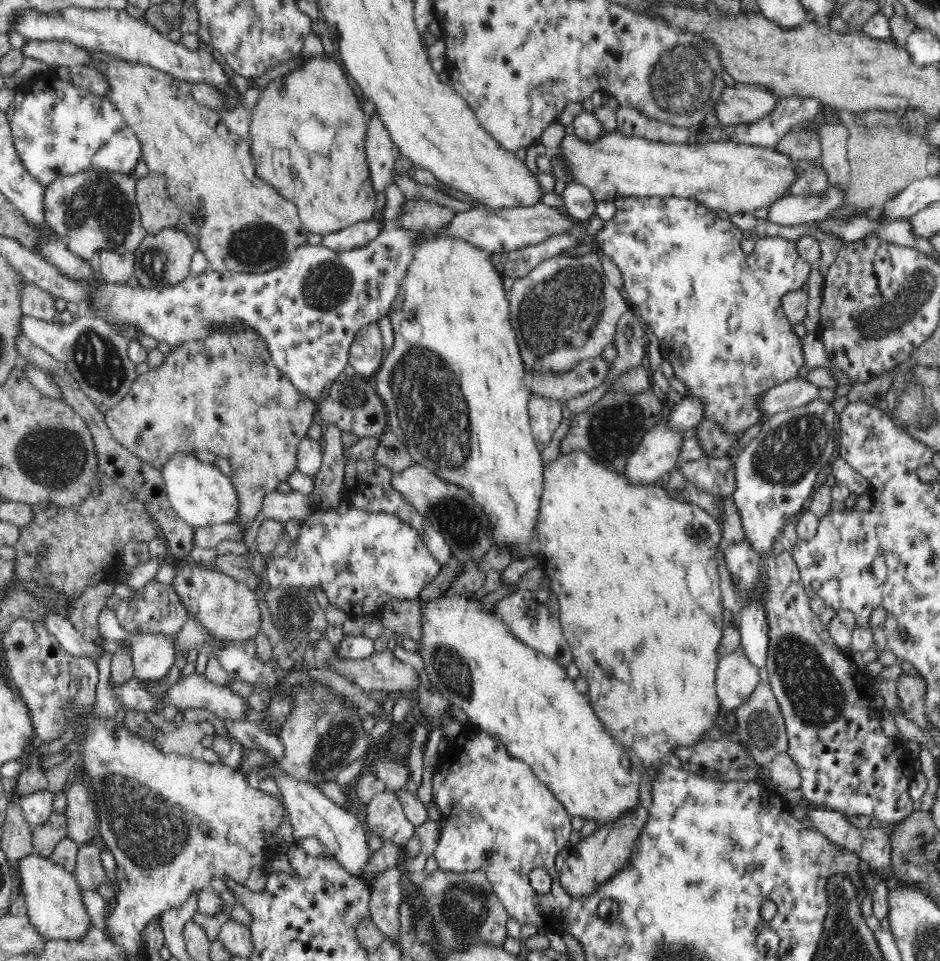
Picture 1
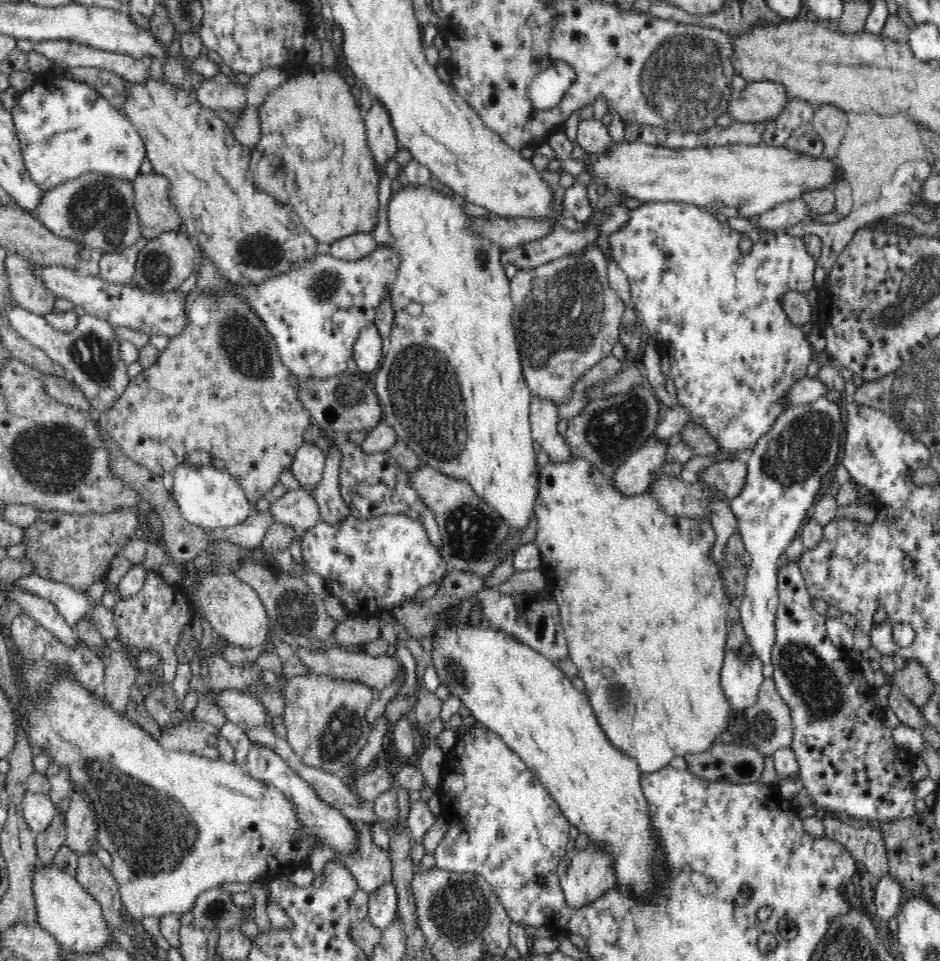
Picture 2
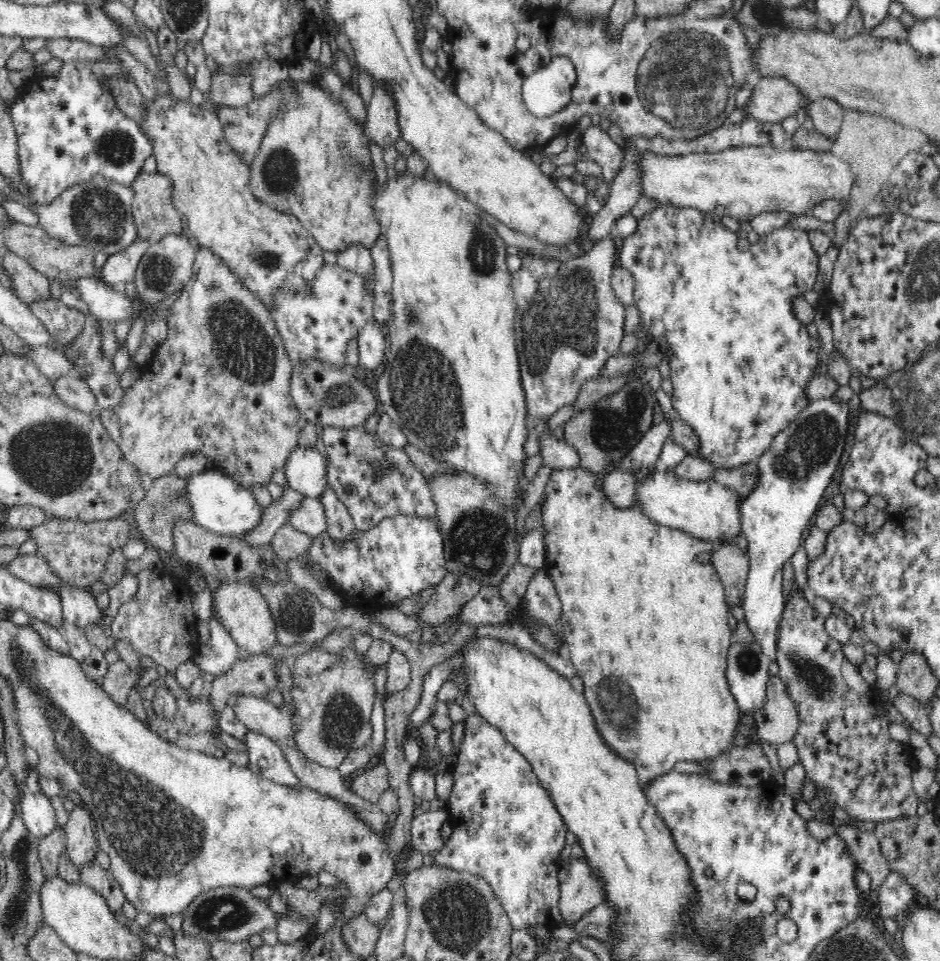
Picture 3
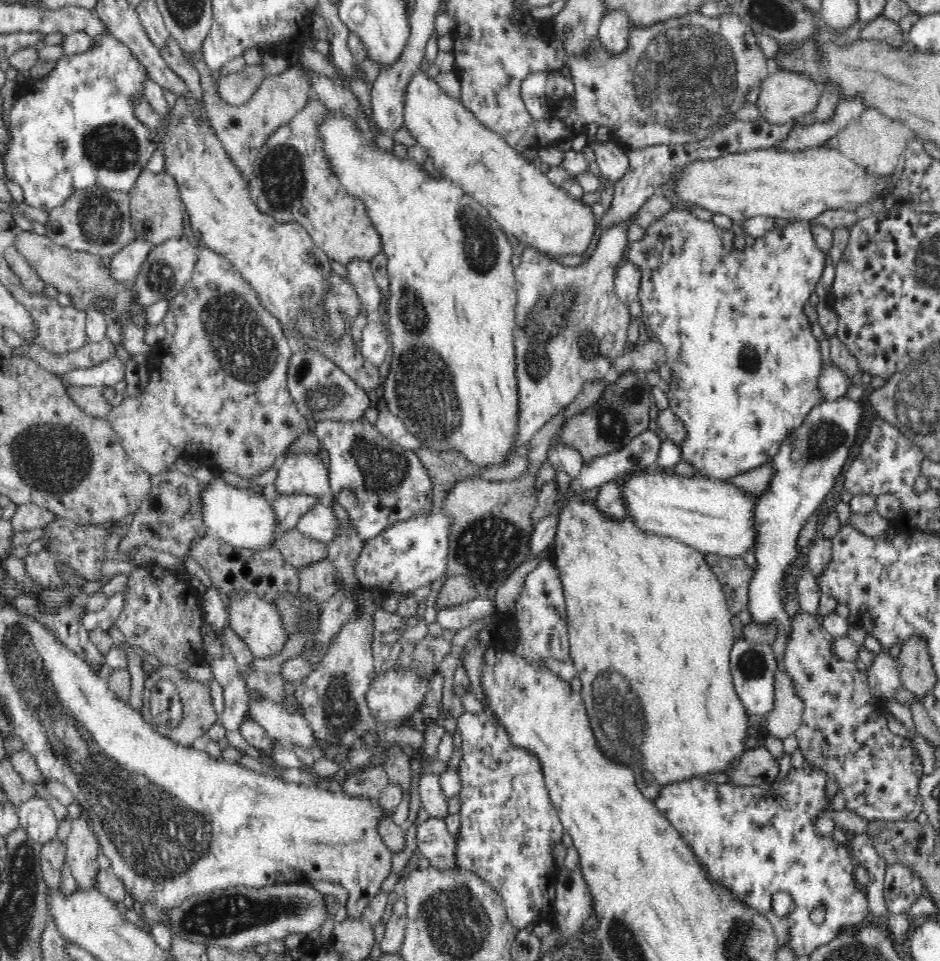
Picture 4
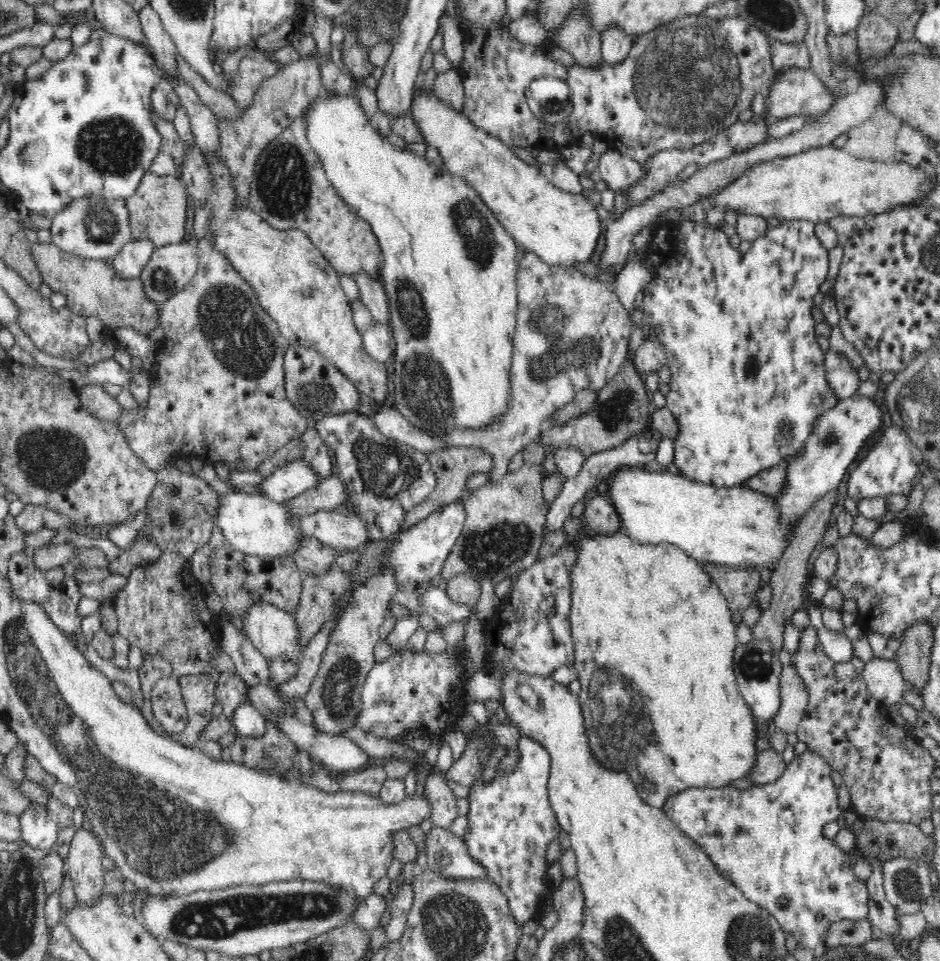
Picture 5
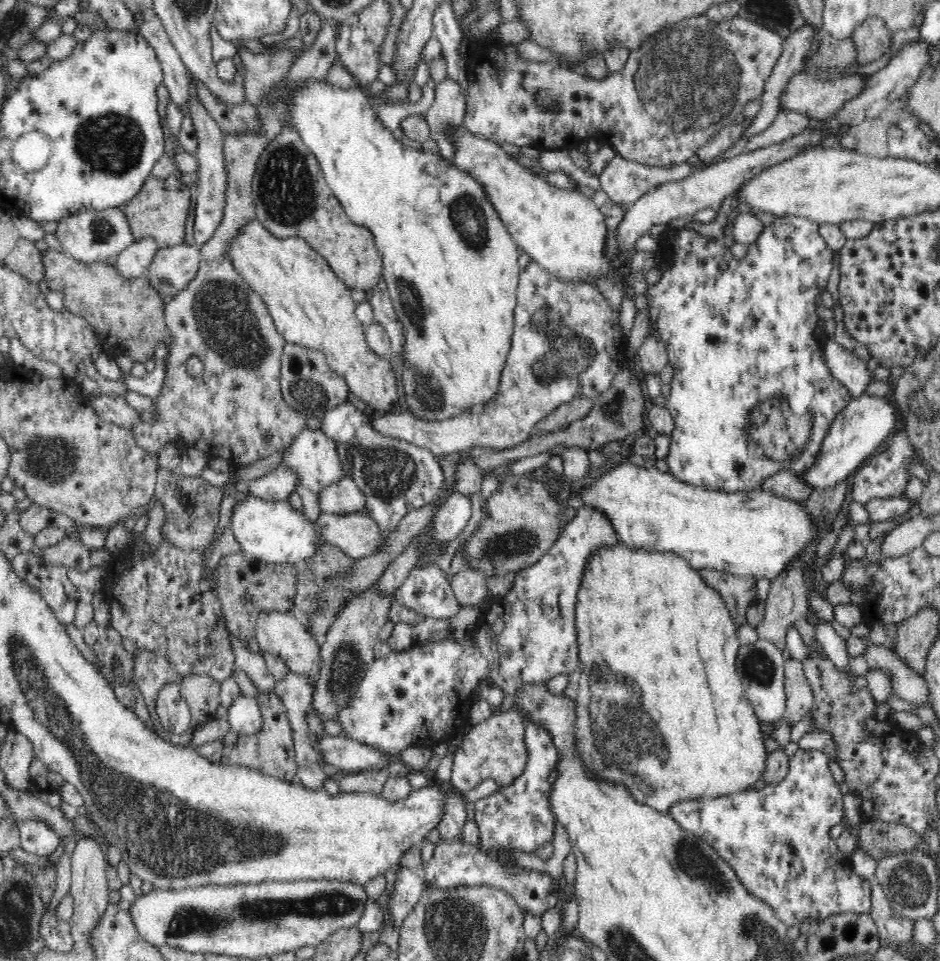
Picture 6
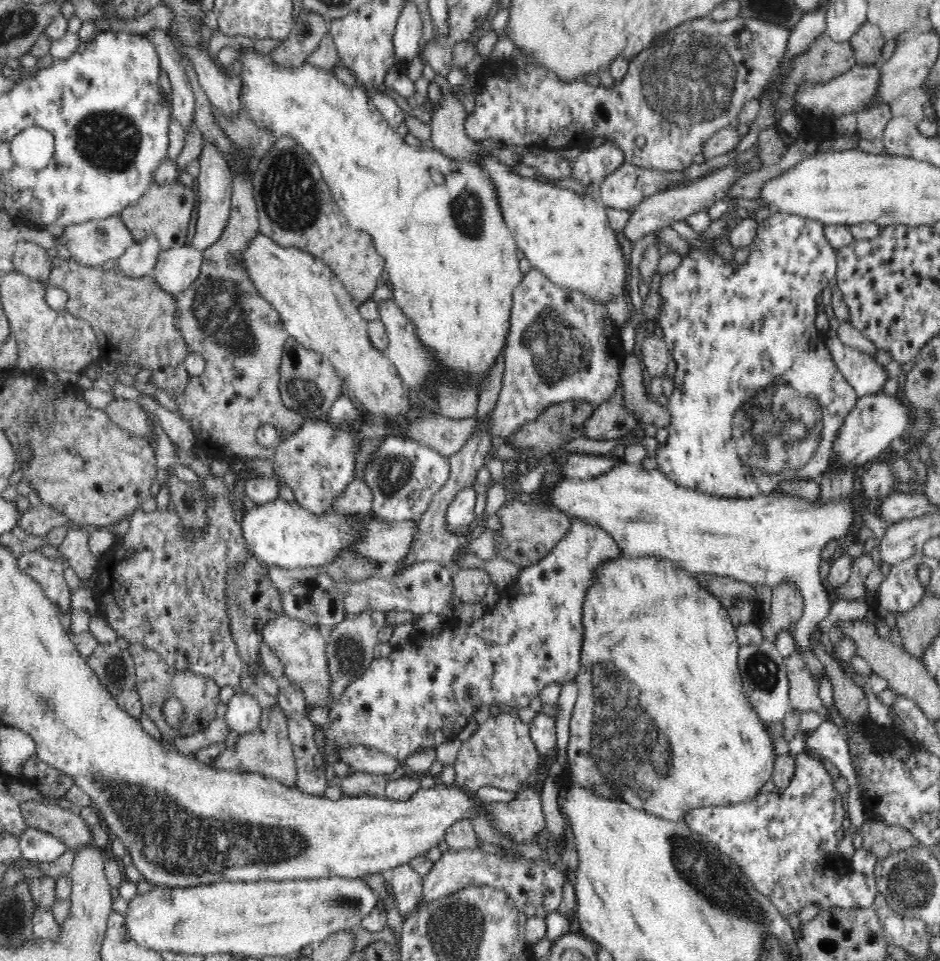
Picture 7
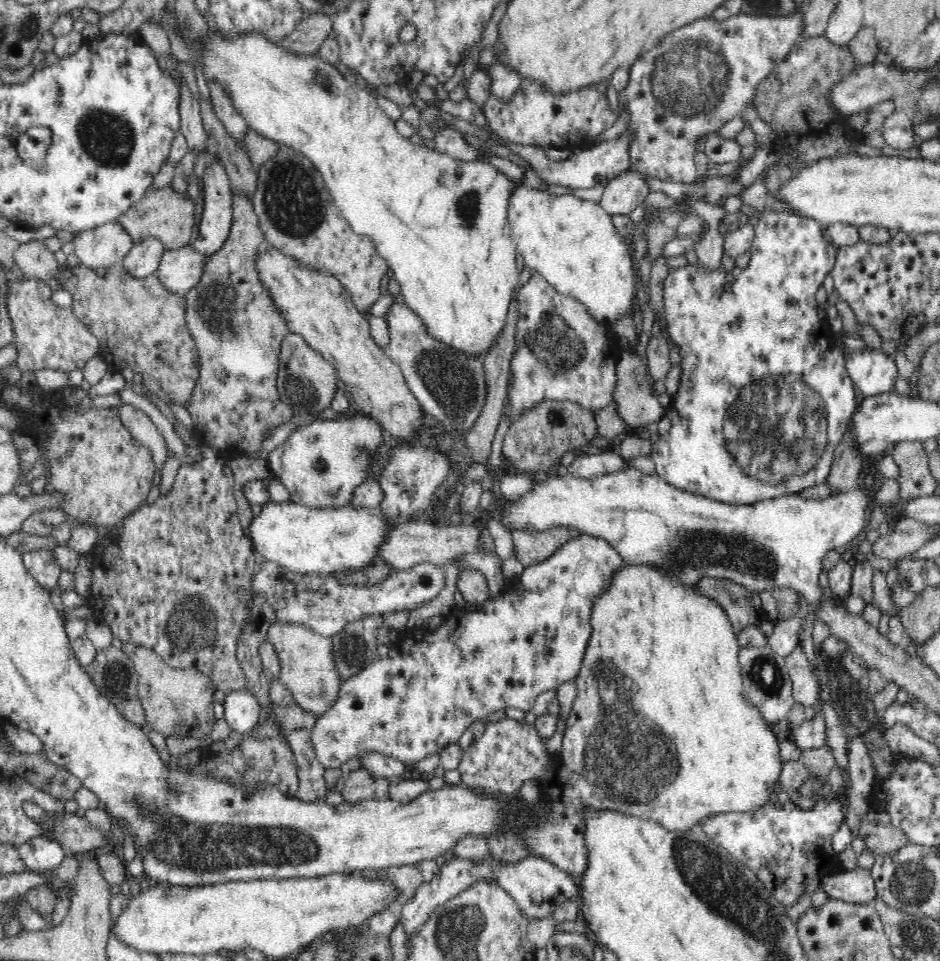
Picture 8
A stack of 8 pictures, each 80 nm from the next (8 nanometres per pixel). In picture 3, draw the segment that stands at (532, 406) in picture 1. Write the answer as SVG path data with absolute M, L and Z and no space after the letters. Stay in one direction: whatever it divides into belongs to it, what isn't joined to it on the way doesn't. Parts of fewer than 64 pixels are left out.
M546 418L546 420L538 422L532 428L539 441L543 466L549 466L554 470L562 470L562 468L575 468L580 465L578 451L571 444L568 444L565 439L556 439L549 430L548 421L549 418Z

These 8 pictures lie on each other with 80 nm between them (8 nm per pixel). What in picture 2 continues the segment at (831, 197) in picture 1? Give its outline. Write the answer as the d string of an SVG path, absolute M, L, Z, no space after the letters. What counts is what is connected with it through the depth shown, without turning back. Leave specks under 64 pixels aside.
M796 198L796 200L782 202L757 216L757 225L762 230L773 232L794 226L802 220L812 220L814 215L816 214L811 212L811 208L807 207L802 198Z

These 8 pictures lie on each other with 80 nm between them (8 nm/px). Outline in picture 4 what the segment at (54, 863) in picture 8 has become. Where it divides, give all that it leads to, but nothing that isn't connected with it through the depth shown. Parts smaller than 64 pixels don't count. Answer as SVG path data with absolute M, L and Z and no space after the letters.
M32 797L17 808L17 814L24 832L41 845L57 838L59 822L46 800Z

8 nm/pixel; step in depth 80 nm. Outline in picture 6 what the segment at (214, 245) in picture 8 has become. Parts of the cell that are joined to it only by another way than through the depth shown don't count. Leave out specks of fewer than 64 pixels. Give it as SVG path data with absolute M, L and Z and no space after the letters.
M188 98L188 107L190 109L189 116L194 123L196 136L198 137L198 148L196 150L196 158L201 162L201 174L198 177L198 194L196 195L196 208L194 219L194 240L197 246L201 246L207 239L214 234L216 228L224 216L224 208L226 204L226 180L228 173L224 166L224 157L222 157L222 131L218 123L209 115L205 106L200 103L200 99Z

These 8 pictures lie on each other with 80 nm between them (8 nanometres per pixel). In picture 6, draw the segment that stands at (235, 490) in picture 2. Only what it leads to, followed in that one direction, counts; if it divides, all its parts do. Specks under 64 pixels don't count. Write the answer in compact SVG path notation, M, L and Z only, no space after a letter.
M248 498L234 508L230 532L239 548L254 556L258 561L272 564L292 563L301 566L306 558L315 554L315 548L324 544L316 523L308 520L303 511L297 510L286 501L267 501L262 498Z

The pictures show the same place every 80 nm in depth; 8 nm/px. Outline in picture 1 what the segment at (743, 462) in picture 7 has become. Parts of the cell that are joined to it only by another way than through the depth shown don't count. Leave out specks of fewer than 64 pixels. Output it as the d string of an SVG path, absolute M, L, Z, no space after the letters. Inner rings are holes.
M651 195L651 196L634 196L624 197L624 200L615 198L616 212L610 222L606 222L604 230L596 236L596 240L600 242L597 250L602 250L616 267L620 270L624 282L624 293L631 307L640 316L641 321L646 328L652 329L654 335L659 341L659 350L663 360L670 362L673 373L678 380L682 380L682 384L688 389L688 395L692 399L698 399L704 403L704 420L717 422L722 430L728 434L741 436L746 430L750 430L756 422L763 421L761 404L758 400L768 390L774 389L774 384L782 384L786 380L798 377L800 368L804 366L804 353L802 353L802 339L799 338L793 326L786 317L786 313L782 308L782 298L794 290L801 290L808 283L810 272L813 268L804 259L800 257L796 243L792 240L782 237L762 237L754 246L753 253L744 254L740 247L741 230L731 221L721 214L718 214L702 203L692 198L678 198L677 196L667 195ZM756 256L766 256L762 260L762 264L756 260Z

